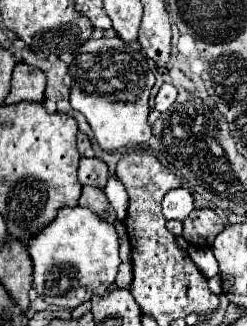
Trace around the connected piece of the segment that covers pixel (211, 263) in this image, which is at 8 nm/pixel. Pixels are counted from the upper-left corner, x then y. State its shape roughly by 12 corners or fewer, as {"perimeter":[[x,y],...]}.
{"perimeter":[[190,246],[192,262],[206,278],[216,276],[218,262],[210,248]]}

